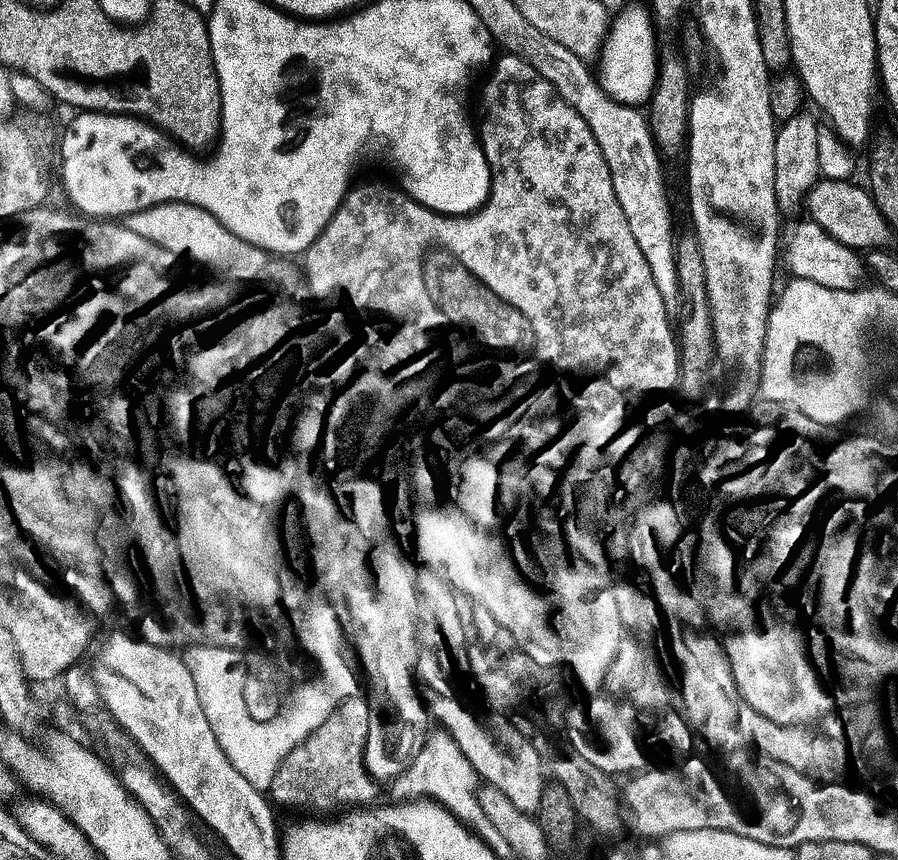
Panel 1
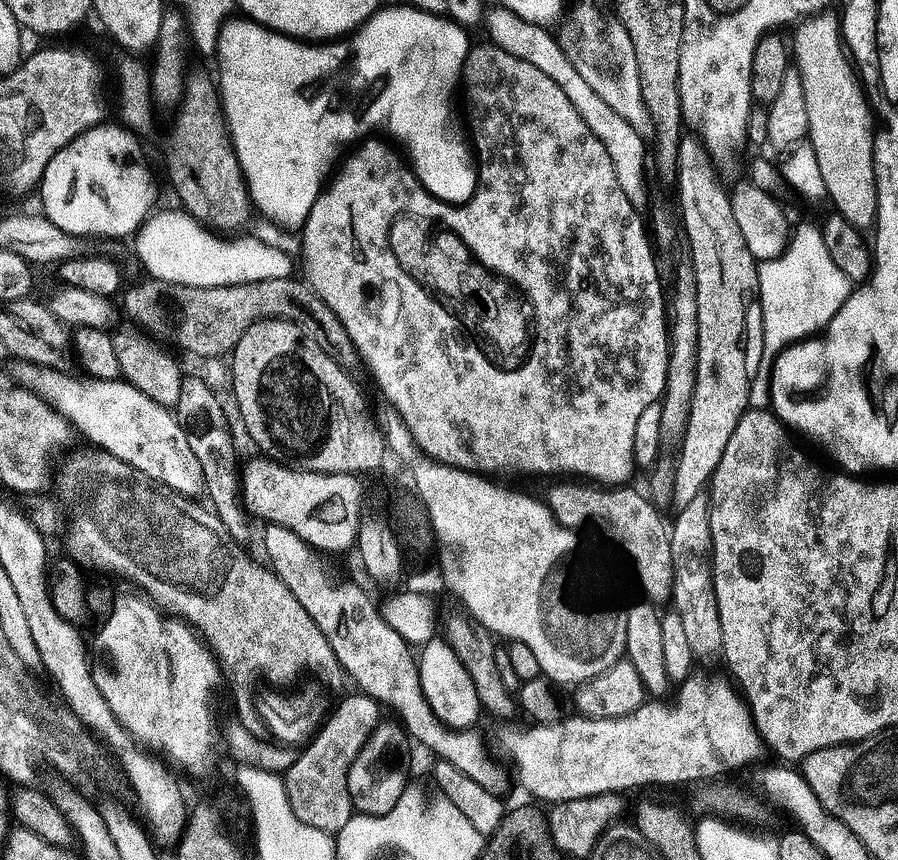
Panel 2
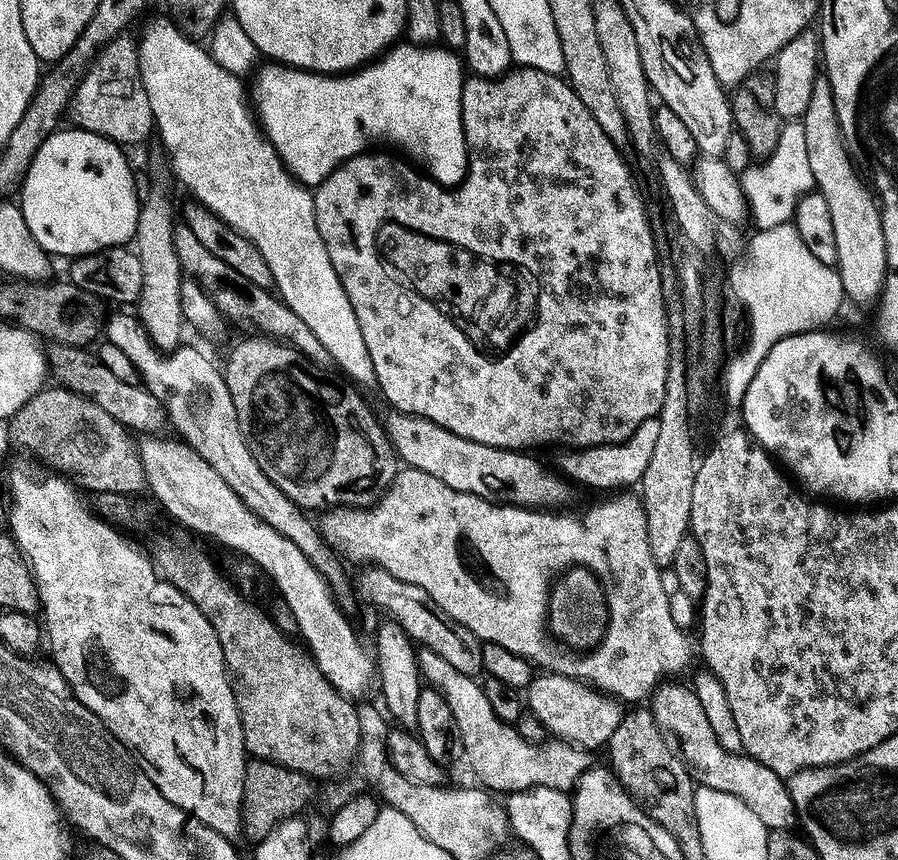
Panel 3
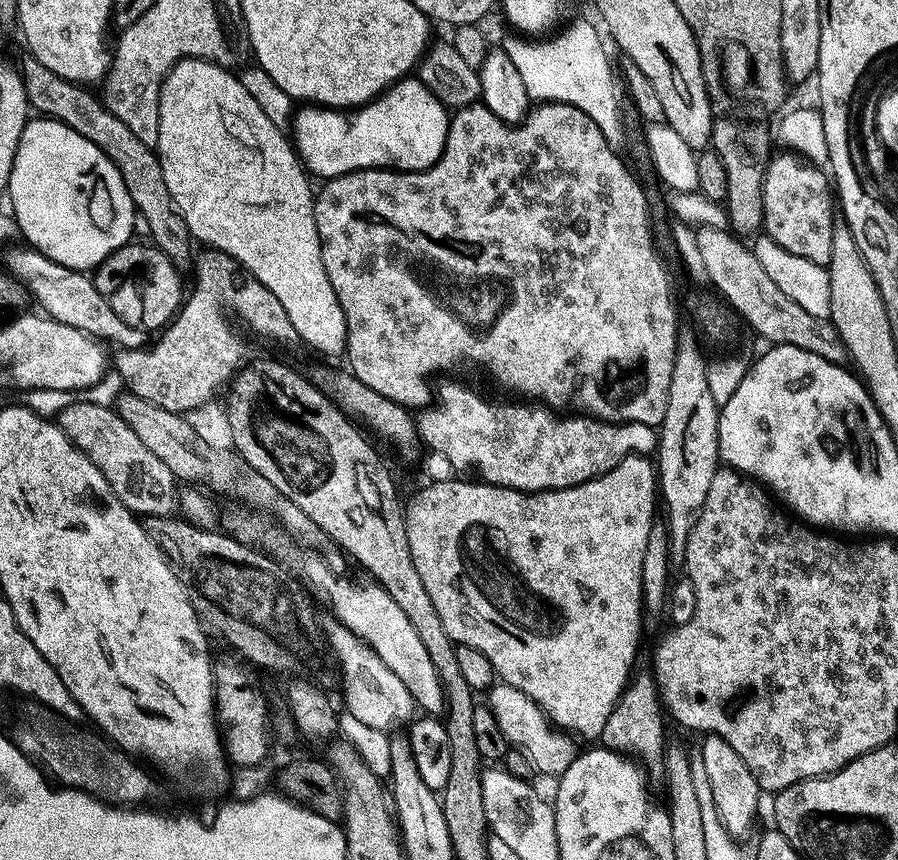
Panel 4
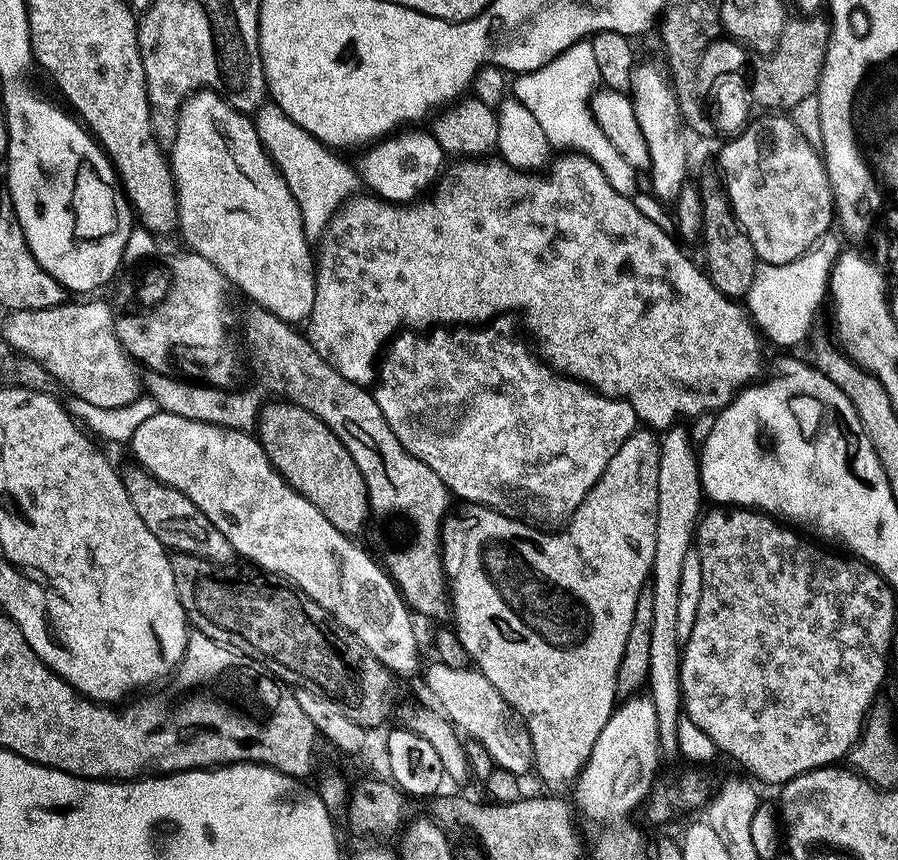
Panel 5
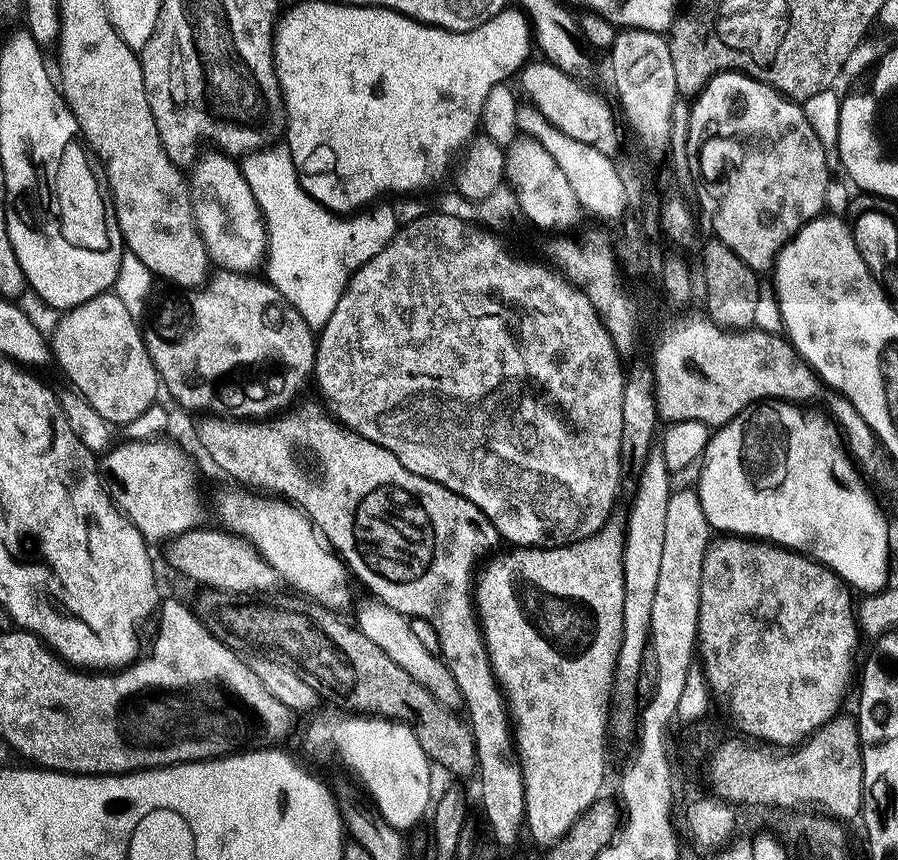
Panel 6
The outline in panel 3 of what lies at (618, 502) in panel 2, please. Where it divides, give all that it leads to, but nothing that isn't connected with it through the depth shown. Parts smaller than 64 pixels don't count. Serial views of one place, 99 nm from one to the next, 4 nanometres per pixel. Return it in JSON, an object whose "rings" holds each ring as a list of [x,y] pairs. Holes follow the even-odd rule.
{"rings":[[[393,411],[391,415],[388,424],[386,420],[386,433],[397,457],[407,467],[438,478],[438,482],[450,486],[450,490],[497,504],[537,510],[564,510],[572,500],[573,485],[563,475],[543,468],[532,457],[535,455],[482,446],[478,442],[458,438],[458,434],[450,434],[450,430],[442,430],[442,426],[434,426],[434,422],[408,416],[404,412]]]}

